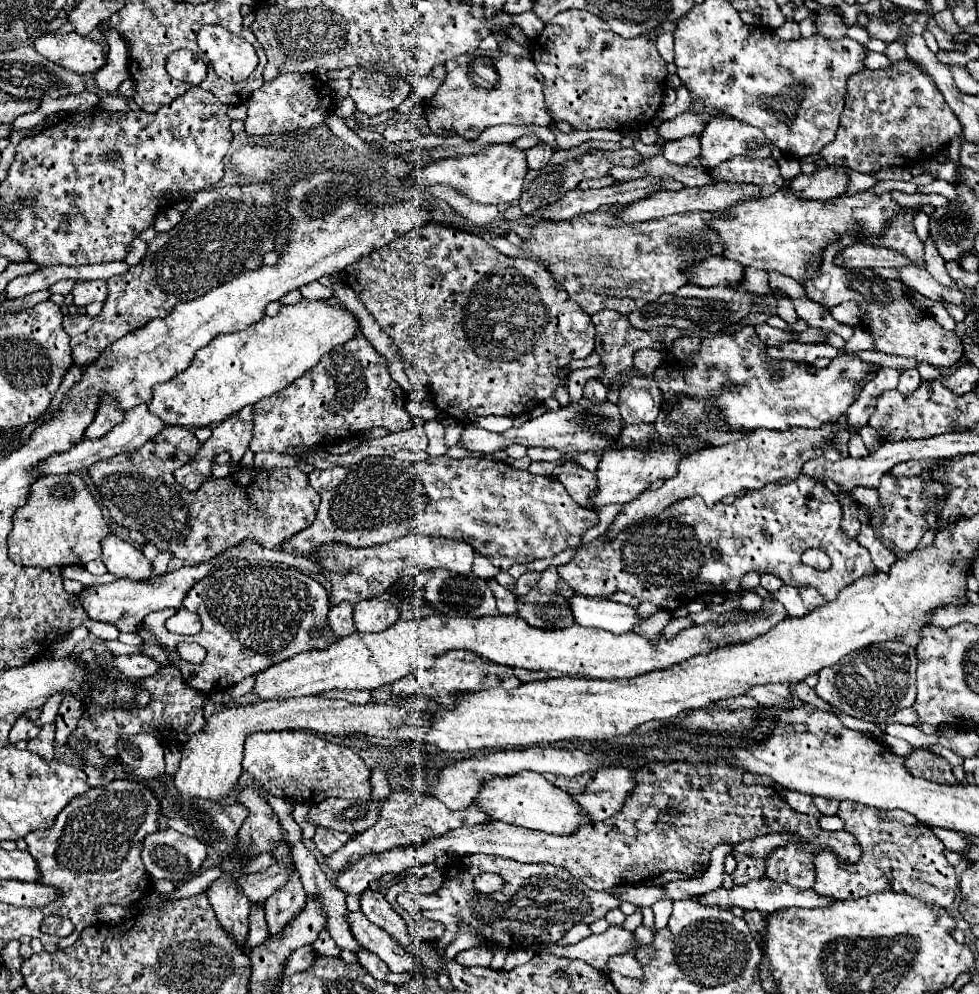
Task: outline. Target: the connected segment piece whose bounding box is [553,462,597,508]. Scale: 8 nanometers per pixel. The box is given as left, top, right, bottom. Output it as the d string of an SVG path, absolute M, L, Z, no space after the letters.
M565 462L553 470L553 478L557 478L567 488L567 492L579 506L593 508L593 506L589 506L589 494L593 494L593 490L597 490L597 480L595 480L593 472L581 468L573 462Z

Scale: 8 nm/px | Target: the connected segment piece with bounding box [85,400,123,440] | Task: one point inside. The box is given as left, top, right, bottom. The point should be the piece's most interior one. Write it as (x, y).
(108, 415)

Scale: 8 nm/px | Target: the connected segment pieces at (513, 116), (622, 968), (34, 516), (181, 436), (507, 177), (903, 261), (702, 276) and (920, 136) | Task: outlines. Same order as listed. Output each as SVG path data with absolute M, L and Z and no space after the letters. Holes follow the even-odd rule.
M503 56L497 58L453 58L445 64L447 78L439 86L437 94L425 106L423 118L431 132L451 132L463 138L475 140L485 128L497 124L535 124L549 126L551 116L545 110L543 82L535 64L527 58ZM485 66L487 74L481 76ZM481 78L481 80L479 80Z
M623 954L623 956L613 956L609 960L609 970L615 970L623 976L629 978L641 978L641 964L633 954Z
M77 474L41 476L27 498L27 504L13 516L13 530L9 532L9 558L21 566L85 566L101 558L101 540L111 534L103 520L101 508L87 492Z
M167 426L159 436L145 442L141 448L117 454L109 460L95 462L89 468L89 478L93 480L103 504L117 524L143 532L149 542L153 542L159 550L169 550L175 558L183 558L189 562L207 562L225 548L235 546L237 542L247 538L257 540L265 548L277 548L297 532L311 526L311 522L315 520L319 494L311 488L307 474L303 474L299 468L283 468L277 472L257 472L255 468L249 468L241 472L231 472L223 480L209 478L197 492L187 492L175 482L173 470L187 464L199 448L201 442L195 438L195 434L181 426Z
M491 144L479 154L467 154L459 158L447 158L421 168L415 182L425 184L445 184L451 186L455 192L467 196L479 204L493 204L505 206L519 200L523 190L523 178L527 174L527 158L523 150L513 148L511 144Z
M863 242L851 244L843 248L835 258L833 264L843 266L843 268L895 268L899 270L901 266L913 266L905 254L895 254L893 250L885 250L885 246L865 246Z
M711 256L697 266L691 266L685 274L689 282L697 286L733 286L741 282L743 266L723 256Z
M903 60L895 62L885 70L863 70L849 78L847 82L847 100L841 114L841 124L835 134L835 140L821 150L821 158L827 164L847 166L857 172L879 172L887 166L915 166L923 160L931 160L945 144L961 136L961 124L947 106L943 94L933 86L933 80L923 74L913 62Z

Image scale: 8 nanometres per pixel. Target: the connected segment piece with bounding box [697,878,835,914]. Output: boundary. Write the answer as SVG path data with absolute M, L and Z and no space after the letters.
M769 878L751 880L749 884L733 886L731 890L717 888L713 892L709 892L709 894L697 896L697 900L703 906L717 906L717 908L725 908L725 910L731 910L733 906L739 906L743 910L759 910L763 914L771 914L771 912L777 912L781 908L793 908L793 906L795 908L825 908L825 906L831 906L835 902L835 898L825 898L825 896L817 894L815 890L801 890L801 888L795 888L795 886L789 886L789 884L773 882Z

